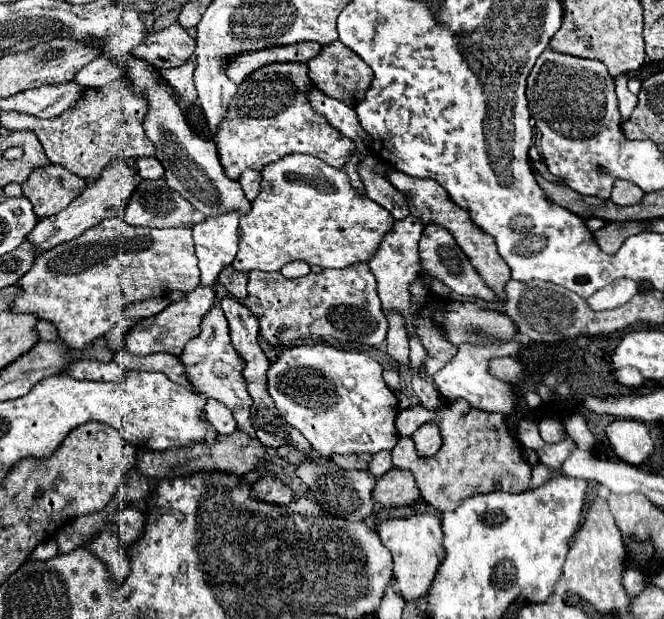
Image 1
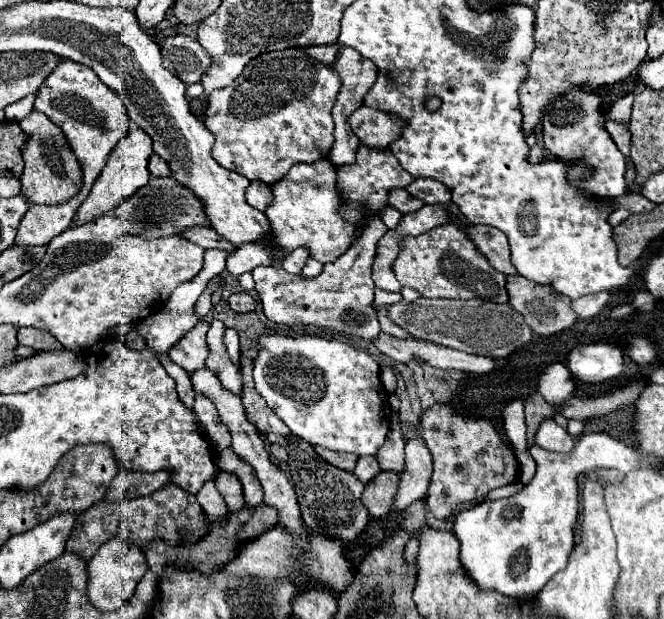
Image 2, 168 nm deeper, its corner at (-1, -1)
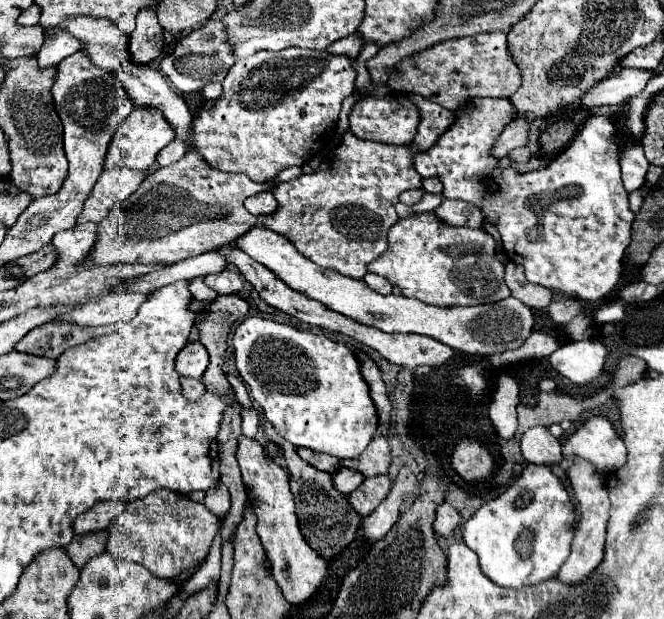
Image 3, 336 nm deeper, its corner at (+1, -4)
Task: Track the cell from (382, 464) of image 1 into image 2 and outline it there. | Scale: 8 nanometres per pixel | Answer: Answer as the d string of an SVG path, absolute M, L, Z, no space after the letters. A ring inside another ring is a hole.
M372 455L360 457L358 463L356 463L356 467L354 467L354 475L356 475L362 483L368 483L378 471L380 471L378 461L376 461L376 457L372 457Z

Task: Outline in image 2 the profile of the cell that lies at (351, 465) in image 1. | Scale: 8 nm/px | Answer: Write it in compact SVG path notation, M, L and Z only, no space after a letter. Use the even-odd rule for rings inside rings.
M314 447L314 451L328 463L336 465L338 469L344 469L344 471L352 471L358 457L352 455L352 453L336 453L336 451L328 451L328 449L320 449L320 447Z

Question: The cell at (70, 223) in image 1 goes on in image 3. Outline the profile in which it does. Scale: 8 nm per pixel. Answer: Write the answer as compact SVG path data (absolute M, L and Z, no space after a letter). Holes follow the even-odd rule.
M134 108L130 112L130 116L122 122L118 134L114 136L106 162L104 162L104 170L106 168L116 168L116 166L126 166L130 170L142 170L146 172L146 168L150 168L150 164L156 160L156 154L174 140L174 130L170 128L170 124L164 120L164 116L160 112L154 110L140 110Z

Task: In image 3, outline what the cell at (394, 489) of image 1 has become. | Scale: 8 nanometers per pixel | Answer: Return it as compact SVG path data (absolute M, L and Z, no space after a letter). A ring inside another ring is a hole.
M376 476L376 478L366 478L350 496L350 504L352 508L360 514L360 516L370 516L378 504L388 496L392 488L392 480L390 476Z

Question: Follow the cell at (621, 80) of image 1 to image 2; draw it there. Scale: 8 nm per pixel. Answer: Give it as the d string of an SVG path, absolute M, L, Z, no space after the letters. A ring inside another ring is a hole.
M606 121L606 131L614 137L614 143L624 153L628 161L628 169L634 171L634 163L630 161L630 131L622 123L616 123L616 121Z

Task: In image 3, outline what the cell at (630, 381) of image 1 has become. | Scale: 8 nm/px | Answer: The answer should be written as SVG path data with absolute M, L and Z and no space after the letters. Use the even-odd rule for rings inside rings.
M598 340L568 342L550 356L550 364L570 382L588 384L602 374L606 354L606 346Z

